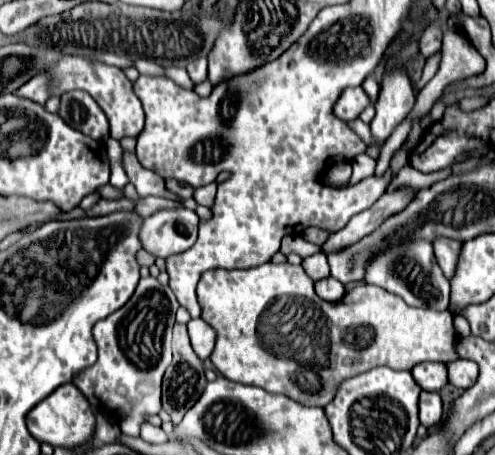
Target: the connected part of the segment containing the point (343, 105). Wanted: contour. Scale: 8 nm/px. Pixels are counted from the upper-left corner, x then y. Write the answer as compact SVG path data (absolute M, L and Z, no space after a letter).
M360 86L346 88L346 90L342 90L340 98L334 104L334 114L340 120L354 120L368 104L370 104L370 98Z

